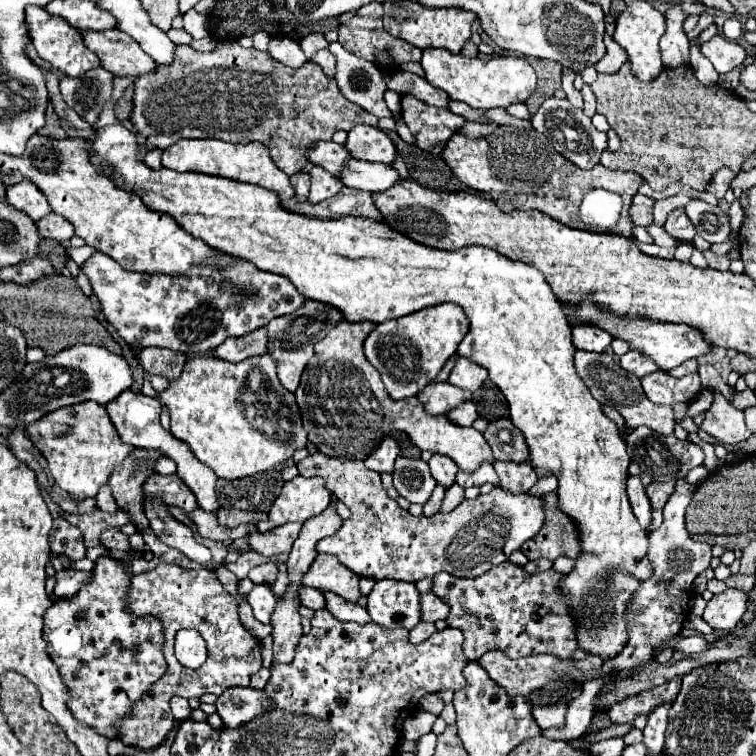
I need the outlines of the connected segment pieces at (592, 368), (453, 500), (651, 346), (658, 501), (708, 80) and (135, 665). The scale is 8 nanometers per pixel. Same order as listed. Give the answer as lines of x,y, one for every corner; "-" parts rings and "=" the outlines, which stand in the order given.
578,350
576,356
574,356
574,366
576,366
576,372
578,376
582,378
582,382
588,386
588,390
592,392
592,396
604,404
604,406
610,406
614,410
618,410
622,414
622,418
626,420
626,428
628,430
634,430
638,426
648,426
652,428
654,432
658,434
672,434
674,430
674,414
672,414
672,408
670,406
660,406
660,404
652,404
642,386
640,386
640,378
622,370
622,366
618,364
616,358
600,358
600,354
596,352
582,352
=
452,484
452,486
446,490
444,502
442,502
442,510
444,510
444,512
452,512
462,500
464,500
464,488
460,488
458,484
=
584,302
582,308
576,308
578,316
582,320
592,320
596,326
608,330
612,336
626,340
632,348
642,350
646,356
650,356
662,370
672,370
680,366
686,360
706,356
712,350
712,344
704,338
704,334
698,328
686,326
686,324
652,324
652,322
630,322
630,318
614,318
612,314
606,314
606,310
598,310
590,306
590,302
=
672,480
672,482
666,482
666,484
652,482
652,484
646,488
646,496
648,496
648,500
650,500
650,504
652,504
654,510
664,508
664,504
666,504
668,498
670,498
670,494
674,492
674,486
676,486
676,482
=
696,40
690,42
690,66
694,68
695,76
705,86
713,86
719,80
719,74
714,66
710,64
708,58
702,58
700,54
700,46
696,44
=
104,556
94,566
94,582
74,602
54,602
44,614
44,638
52,662
70,690
74,718
116,738
112,726
166,670
162,658
162,624
158,618
134,618
126,610
126,578
130,570

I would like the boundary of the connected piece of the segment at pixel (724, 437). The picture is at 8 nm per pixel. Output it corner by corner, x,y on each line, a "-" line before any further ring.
719,391
713,392
714,404
704,414
704,422
700,424
700,428
710,436
714,436
720,444
740,444
748,440
752,432
746,426
744,412
732,408
732,404

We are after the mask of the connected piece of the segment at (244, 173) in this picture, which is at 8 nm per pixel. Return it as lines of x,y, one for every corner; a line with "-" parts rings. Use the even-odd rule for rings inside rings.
182,140
168,146
162,152
162,168
170,168
176,172
202,172
210,176
222,176
238,182
248,182
272,190
278,194
278,200
290,200
294,196
294,188
290,186
288,176
270,162
270,154
266,146
260,142
250,142
242,146
234,146
218,140

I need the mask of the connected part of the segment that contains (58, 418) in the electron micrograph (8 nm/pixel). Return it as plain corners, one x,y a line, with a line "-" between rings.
80,402
76,406
54,410
52,414
46,414
46,418
26,426
26,436
48,460
48,470
56,484
76,500
94,498
100,486
108,482
114,464
122,462
134,450
134,446
124,444
118,438
104,406
98,406
96,402

